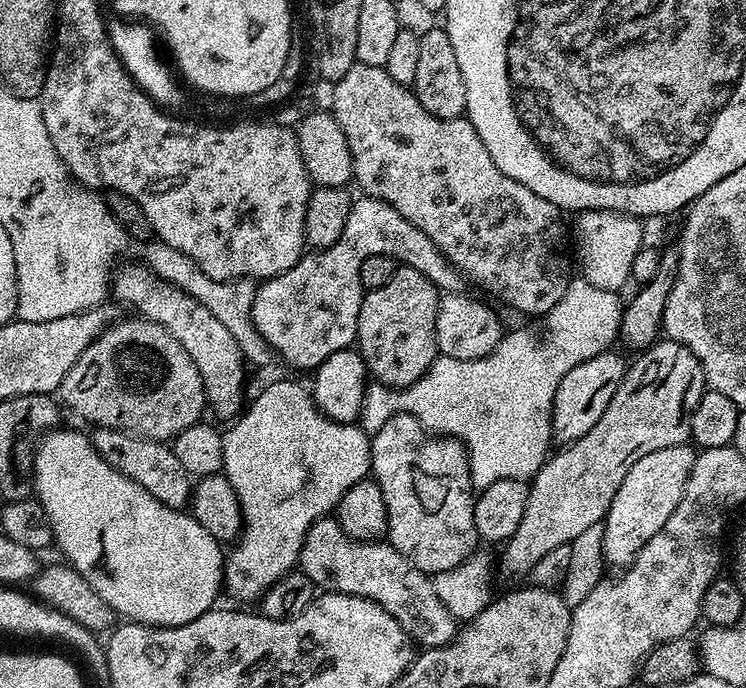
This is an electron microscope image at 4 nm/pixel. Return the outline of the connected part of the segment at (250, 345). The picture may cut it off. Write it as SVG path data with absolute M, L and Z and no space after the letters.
M152 242L152 245L144 252L143 263L148 266L160 280L172 283L178 290L184 291L210 310L218 321L226 326L227 330L237 339L241 347L241 354L245 361L251 364L268 364L274 360L274 353L267 342L258 334L258 330L252 325L252 307L256 297L257 281L251 278L243 280L215 280L203 272L195 262L186 258L182 250L174 250L174 246L166 246L159 242Z

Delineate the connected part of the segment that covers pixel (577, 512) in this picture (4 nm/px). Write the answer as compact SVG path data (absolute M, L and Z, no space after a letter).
M667 338L657 339L655 344L643 349L637 356L640 357L633 364L631 361L627 365L614 398L610 398L606 410L602 410L602 418L598 418L598 422L594 422L582 438L556 450L560 452L553 451L532 477L522 522L503 545L500 564L498 560L499 571L501 568L508 576L524 576L527 572L529 575L536 564L546 558L546 554L558 550L558 546L572 543L578 534L603 521L610 510L610 502L614 502L614 494L618 494L618 486L622 486L622 478L626 478L630 466L634 466L638 458L646 458L646 454L654 454L654 450L666 450L666 446L689 443L692 411L706 391L704 371L698 358L694 358L686 346Z

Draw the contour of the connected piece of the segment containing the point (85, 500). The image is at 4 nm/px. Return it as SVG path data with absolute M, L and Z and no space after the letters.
M57 426L40 437L40 442L36 446L36 454L32 458L30 473L35 499L39 500L42 510L50 522L52 539L56 547L60 549L61 557L75 572L82 574L82 578L86 578L86 582L90 582L90 586L94 586L94 594L98 594L98 598L102 598L102 602L106 602L112 607L117 617L124 619L125 616L128 620L137 620L137 625L150 628L177 628L186 622L194 622L194 618L209 611L217 603L217 601L215 602L216 595L222 592L222 569L226 556L222 551L221 541L216 540L214 534L210 534L210 530L206 530L206 526L198 523L187 511L171 508L158 502L158 498L154 498L154 494L142 490L142 486L138 486L138 482L126 478L117 468L110 466L110 462L103 460L98 454L98 450L94 450L92 441L87 435L83 436L82 433L75 432L72 428L64 427Z

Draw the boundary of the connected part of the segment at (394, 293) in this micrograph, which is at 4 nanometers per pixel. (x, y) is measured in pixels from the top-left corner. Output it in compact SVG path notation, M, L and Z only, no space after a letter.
M397 267L394 278L378 290L364 292L356 319L356 342L360 357L375 383L388 388L408 388L436 360L436 319L441 293L417 268Z

